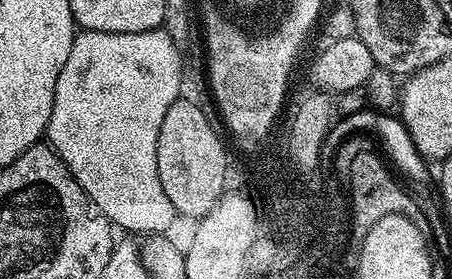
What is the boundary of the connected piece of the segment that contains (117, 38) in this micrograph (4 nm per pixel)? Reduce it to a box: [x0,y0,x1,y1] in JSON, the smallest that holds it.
[47,27,184,235]

